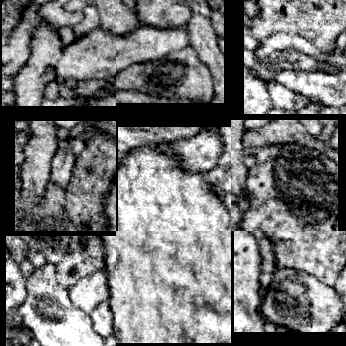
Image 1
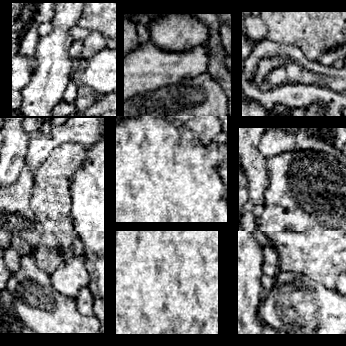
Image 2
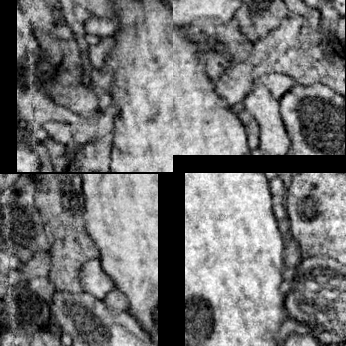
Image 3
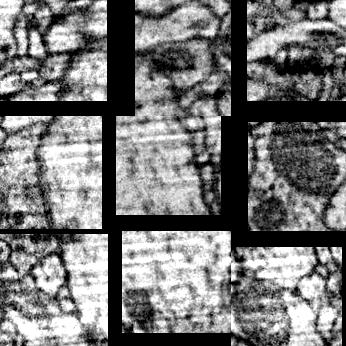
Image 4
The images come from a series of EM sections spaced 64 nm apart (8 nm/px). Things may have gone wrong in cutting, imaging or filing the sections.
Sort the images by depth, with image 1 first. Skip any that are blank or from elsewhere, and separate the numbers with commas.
1, 2, 4, 3

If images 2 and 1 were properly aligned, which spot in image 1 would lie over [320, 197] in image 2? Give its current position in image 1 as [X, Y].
[304, 189]

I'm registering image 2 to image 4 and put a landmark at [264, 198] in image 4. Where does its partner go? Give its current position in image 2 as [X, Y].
[280, 227]

